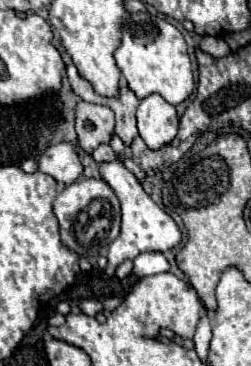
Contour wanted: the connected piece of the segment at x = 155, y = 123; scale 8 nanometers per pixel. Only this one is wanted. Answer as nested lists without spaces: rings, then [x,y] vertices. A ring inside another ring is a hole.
[[[160,94],[146,96],[138,110],[138,132],[150,150],[158,150],[174,140],[178,134],[178,114]]]

